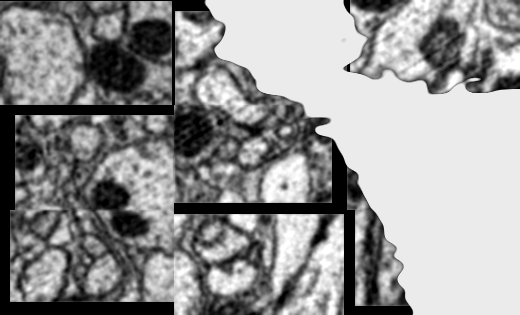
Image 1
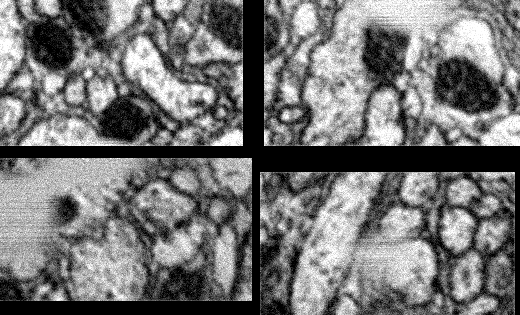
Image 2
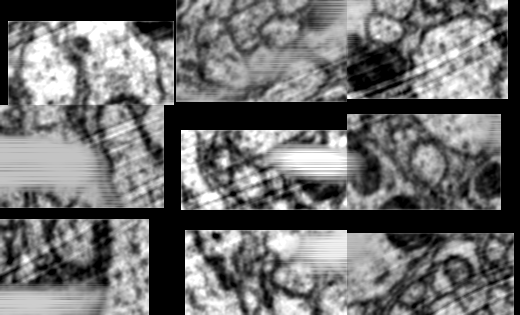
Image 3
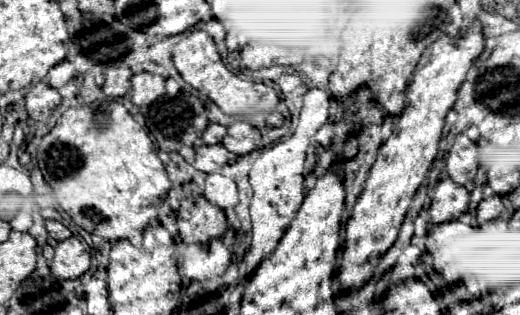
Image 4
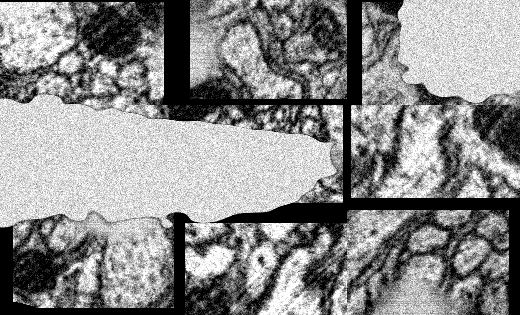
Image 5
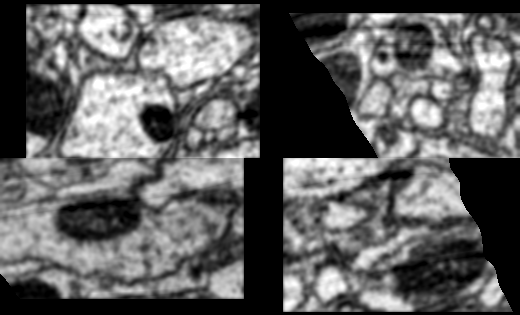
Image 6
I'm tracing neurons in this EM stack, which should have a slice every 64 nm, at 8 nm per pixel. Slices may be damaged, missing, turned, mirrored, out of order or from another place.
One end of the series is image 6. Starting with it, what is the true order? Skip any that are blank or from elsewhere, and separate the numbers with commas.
6, 2, 5, 1, 4, 3

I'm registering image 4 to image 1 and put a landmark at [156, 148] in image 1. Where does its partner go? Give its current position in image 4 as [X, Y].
[111, 112]

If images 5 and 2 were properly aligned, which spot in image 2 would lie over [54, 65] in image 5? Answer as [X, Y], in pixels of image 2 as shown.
[8, 84]

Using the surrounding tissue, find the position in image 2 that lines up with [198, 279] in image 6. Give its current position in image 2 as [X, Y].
[282, 115]

